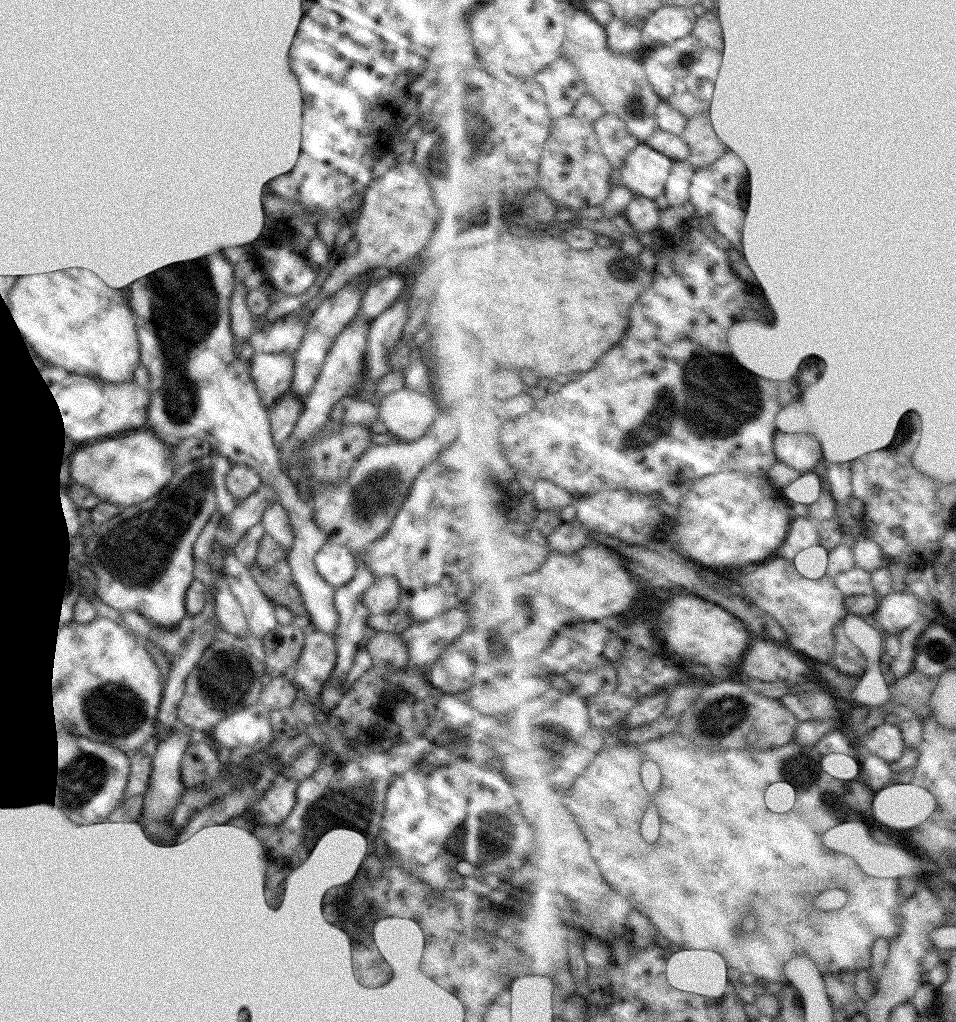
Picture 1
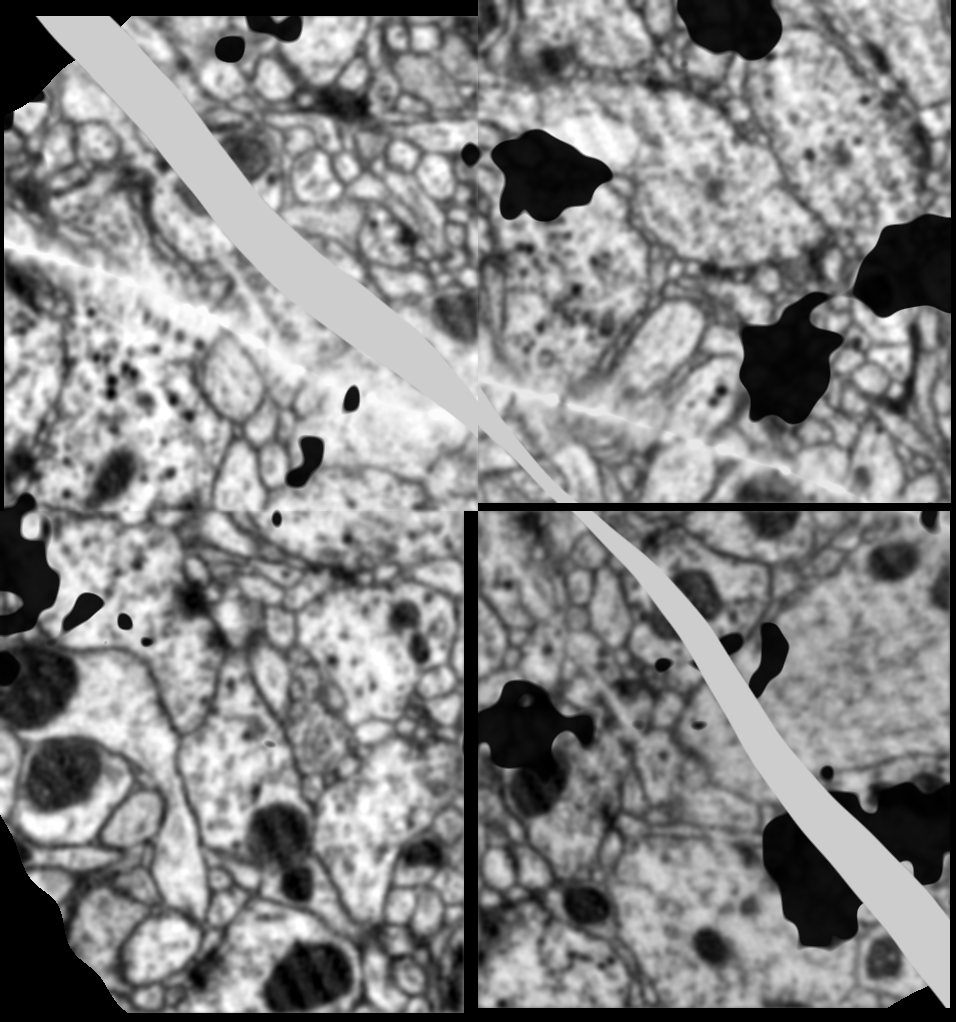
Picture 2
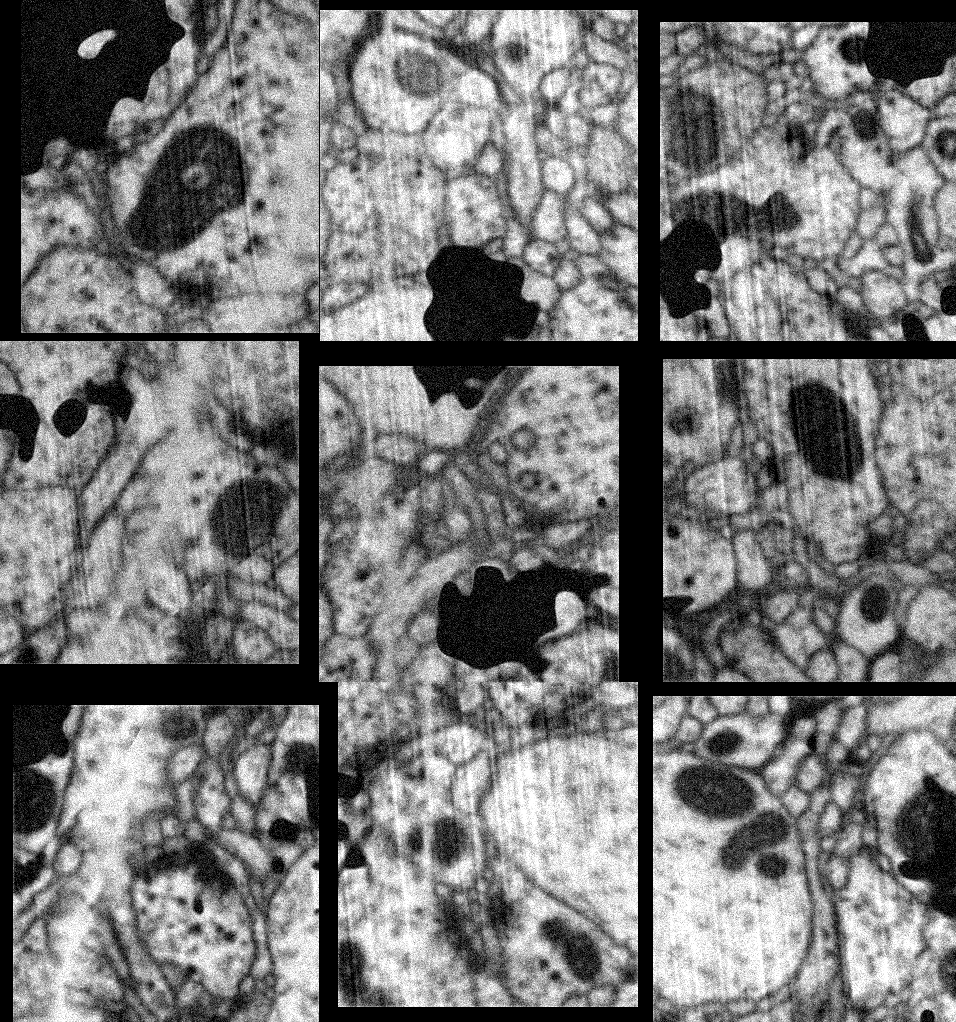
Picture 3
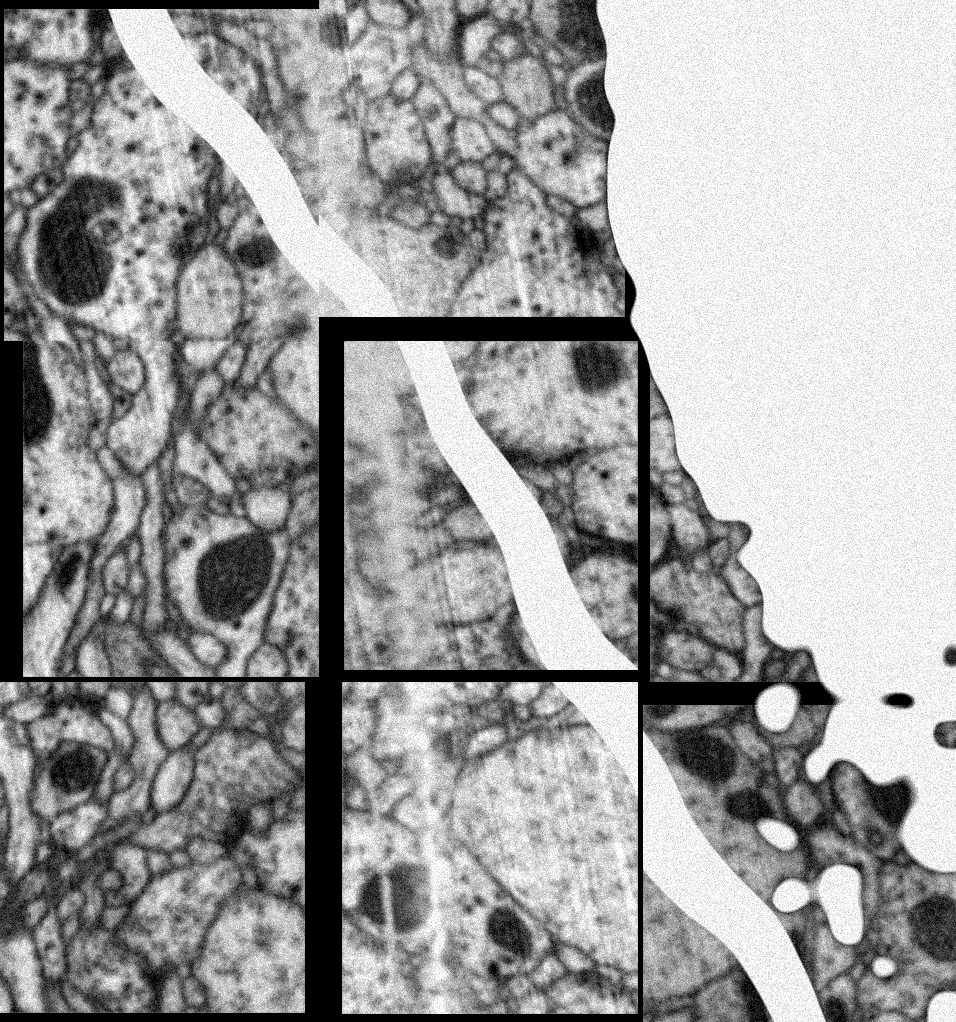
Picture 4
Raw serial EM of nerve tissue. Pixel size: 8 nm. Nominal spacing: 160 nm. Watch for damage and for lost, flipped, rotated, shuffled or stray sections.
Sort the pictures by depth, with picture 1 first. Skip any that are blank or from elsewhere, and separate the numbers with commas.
1, 4, 3, 2

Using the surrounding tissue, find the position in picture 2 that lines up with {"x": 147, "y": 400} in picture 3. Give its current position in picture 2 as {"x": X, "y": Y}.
{"x": 232, "y": 581}

